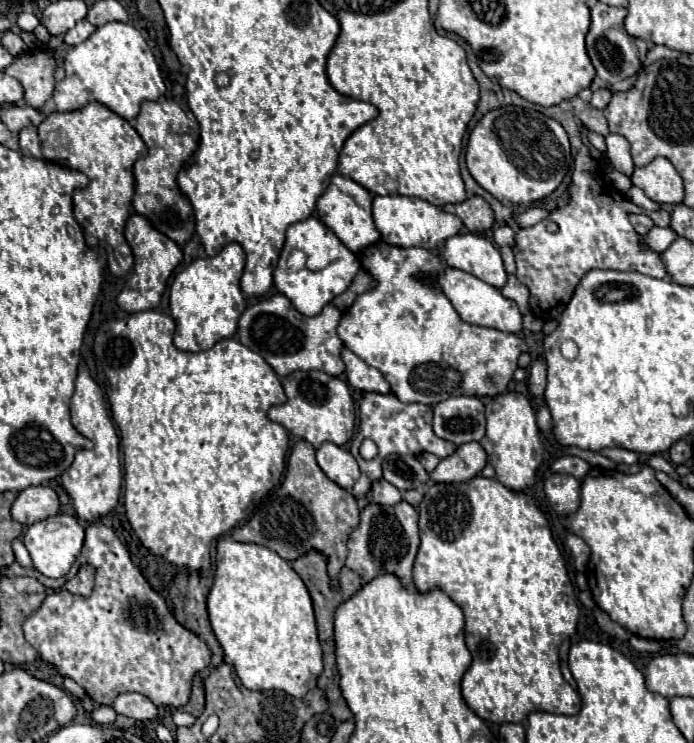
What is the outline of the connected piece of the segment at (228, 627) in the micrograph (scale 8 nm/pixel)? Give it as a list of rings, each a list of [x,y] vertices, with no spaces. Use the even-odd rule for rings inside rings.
[[[224,536],[216,544],[216,576],[208,594],[214,634],[248,690],[284,690],[302,698],[322,674],[322,648],[316,634],[308,588],[276,552]]]

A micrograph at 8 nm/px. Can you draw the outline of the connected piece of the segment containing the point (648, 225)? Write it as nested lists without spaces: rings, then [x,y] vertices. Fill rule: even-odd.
[[[630,214],[630,216],[632,216],[630,222],[640,235],[645,235],[654,226],[653,221],[644,214]]]

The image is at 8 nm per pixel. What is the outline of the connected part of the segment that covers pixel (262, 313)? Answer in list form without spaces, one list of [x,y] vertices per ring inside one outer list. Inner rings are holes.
[[[274,294],[244,310],[236,338],[252,352],[258,352],[278,376],[288,376],[294,370],[322,370],[330,376],[340,376],[344,372],[344,362],[340,360],[344,344],[336,334],[340,318],[342,312],[334,304],[324,306],[318,316],[304,316],[284,294]]]

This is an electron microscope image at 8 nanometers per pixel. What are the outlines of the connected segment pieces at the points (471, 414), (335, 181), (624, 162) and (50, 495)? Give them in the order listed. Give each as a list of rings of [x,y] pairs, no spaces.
[[[456,396],[434,406],[434,434],[456,446],[484,436],[484,404],[476,396]]]
[[[334,174],[328,188],[324,190],[324,194],[318,198],[316,204],[316,212],[318,218],[354,252],[362,252],[364,248],[368,248],[372,242],[380,240],[380,232],[372,220],[372,194],[368,190],[364,190],[360,184],[356,184],[350,178],[344,178],[340,174]]]
[[[608,134],[606,146],[608,146],[606,156],[610,158],[614,169],[630,176],[632,170],[634,170],[634,162],[632,162],[632,156],[630,156],[628,140],[622,134]]]
[[[28,486],[12,504],[12,518],[20,524],[34,524],[54,516],[60,508],[58,496],[50,486]]]

